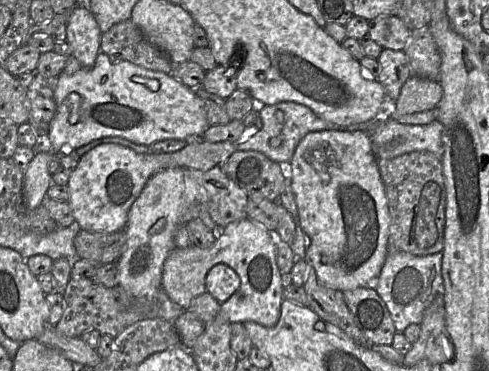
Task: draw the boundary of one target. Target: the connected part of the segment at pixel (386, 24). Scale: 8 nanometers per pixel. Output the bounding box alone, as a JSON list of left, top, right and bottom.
[367,16,410,51]

